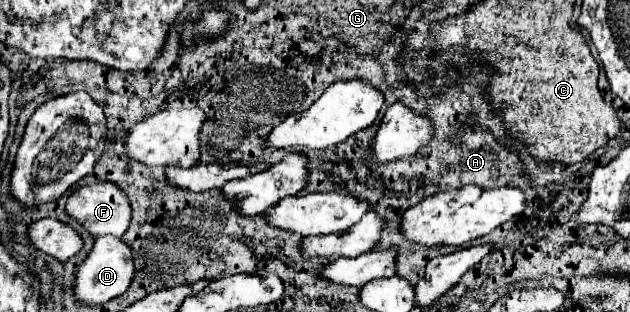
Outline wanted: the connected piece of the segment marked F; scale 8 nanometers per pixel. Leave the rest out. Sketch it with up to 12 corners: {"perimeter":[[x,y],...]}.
{"perimeter":[[113,183],[69,195],[65,213],[95,239],[121,237],[129,199]]}

